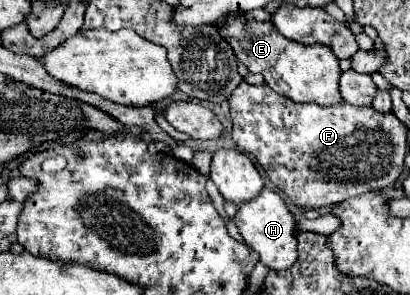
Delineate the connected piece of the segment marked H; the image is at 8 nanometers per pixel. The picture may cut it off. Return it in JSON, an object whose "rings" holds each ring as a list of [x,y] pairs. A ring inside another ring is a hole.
{"rings":[[[262,189],[260,195],[256,195],[254,199],[240,203],[238,211],[232,219],[242,235],[242,239],[246,241],[246,245],[256,251],[260,255],[260,263],[264,263],[270,269],[286,269],[290,267],[290,263],[294,263],[296,255],[296,223],[288,211],[288,207],[284,205],[282,197],[276,191],[270,189]]]}

